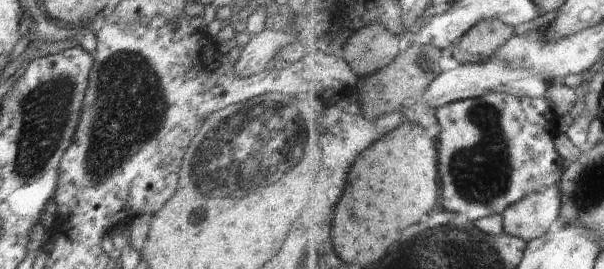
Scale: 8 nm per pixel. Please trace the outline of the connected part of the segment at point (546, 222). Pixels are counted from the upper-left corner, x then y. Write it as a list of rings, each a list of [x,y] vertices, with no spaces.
[[[553,186],[547,192],[533,192],[504,212],[504,230],[507,231],[507,234],[524,238],[528,243],[535,238],[543,238],[545,234],[558,225],[561,206],[563,206],[563,202],[561,202],[560,187]]]

